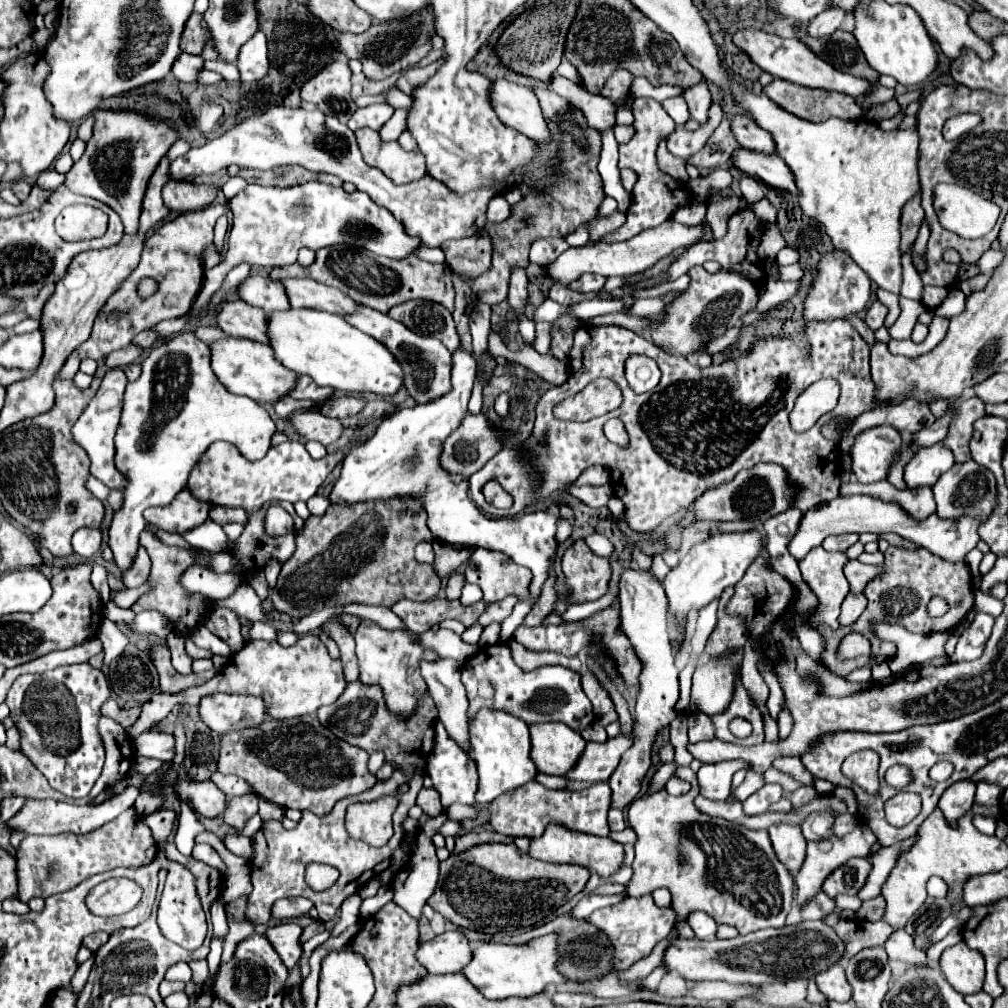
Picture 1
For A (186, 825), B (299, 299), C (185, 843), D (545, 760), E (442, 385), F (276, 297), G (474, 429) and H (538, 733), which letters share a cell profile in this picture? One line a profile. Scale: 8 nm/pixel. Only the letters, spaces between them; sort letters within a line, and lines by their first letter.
A C
B
D H
E
F
G

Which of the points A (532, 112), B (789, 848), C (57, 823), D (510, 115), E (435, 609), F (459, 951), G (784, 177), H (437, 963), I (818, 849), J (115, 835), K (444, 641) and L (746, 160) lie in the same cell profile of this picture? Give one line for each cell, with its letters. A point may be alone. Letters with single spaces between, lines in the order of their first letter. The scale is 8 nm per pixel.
A D
B
C
E
F H
G L
I
J
K

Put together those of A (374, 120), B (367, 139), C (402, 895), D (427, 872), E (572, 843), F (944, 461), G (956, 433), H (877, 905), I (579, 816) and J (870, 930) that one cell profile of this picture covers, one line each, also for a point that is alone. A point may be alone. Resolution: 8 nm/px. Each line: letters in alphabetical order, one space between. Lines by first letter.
A
B
C D
E
F
G
H
I
J

